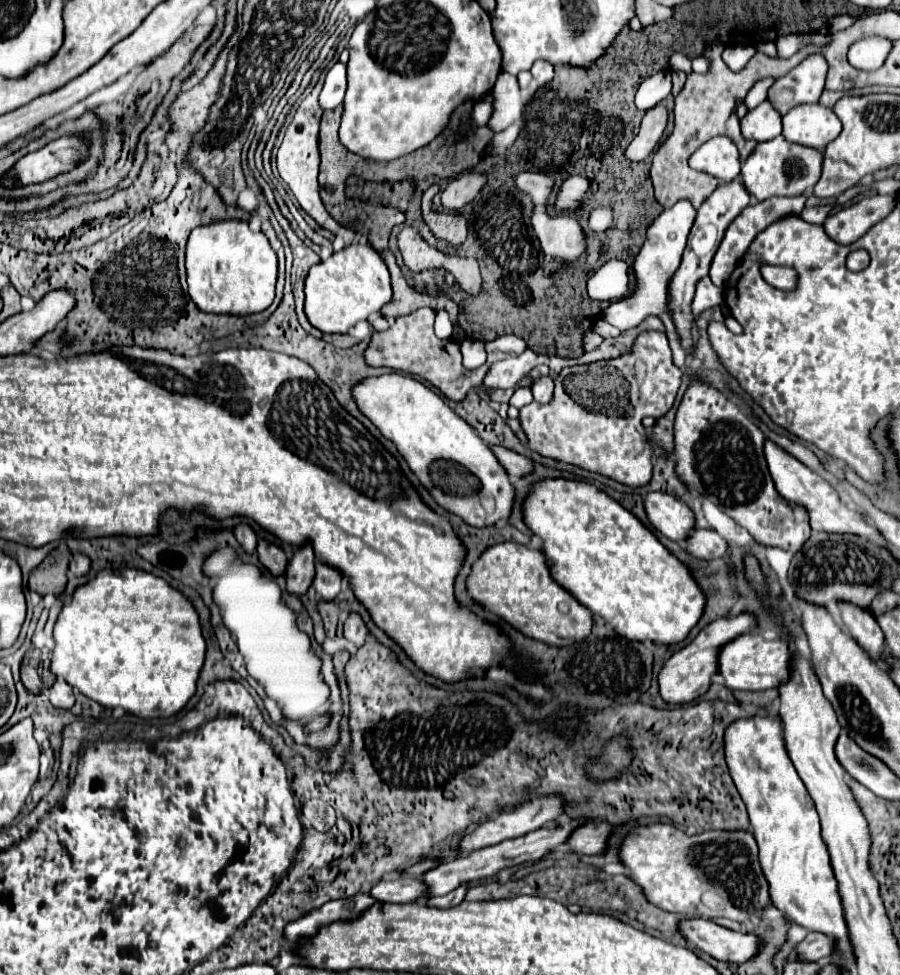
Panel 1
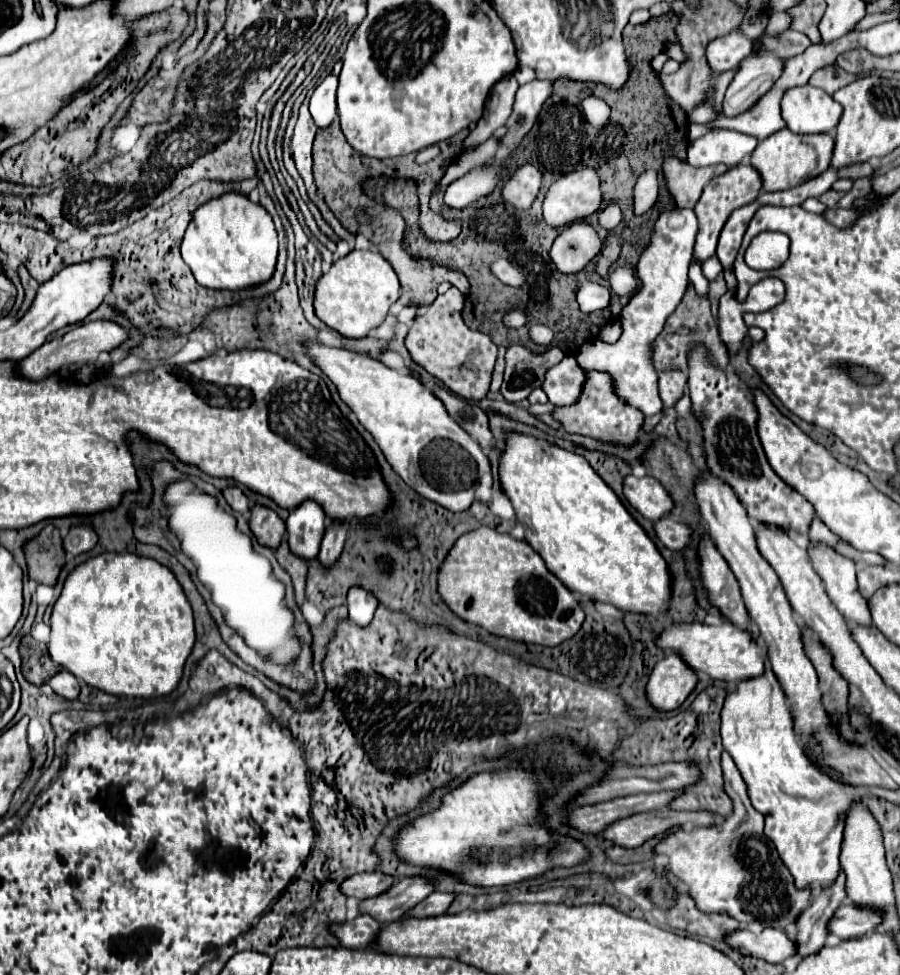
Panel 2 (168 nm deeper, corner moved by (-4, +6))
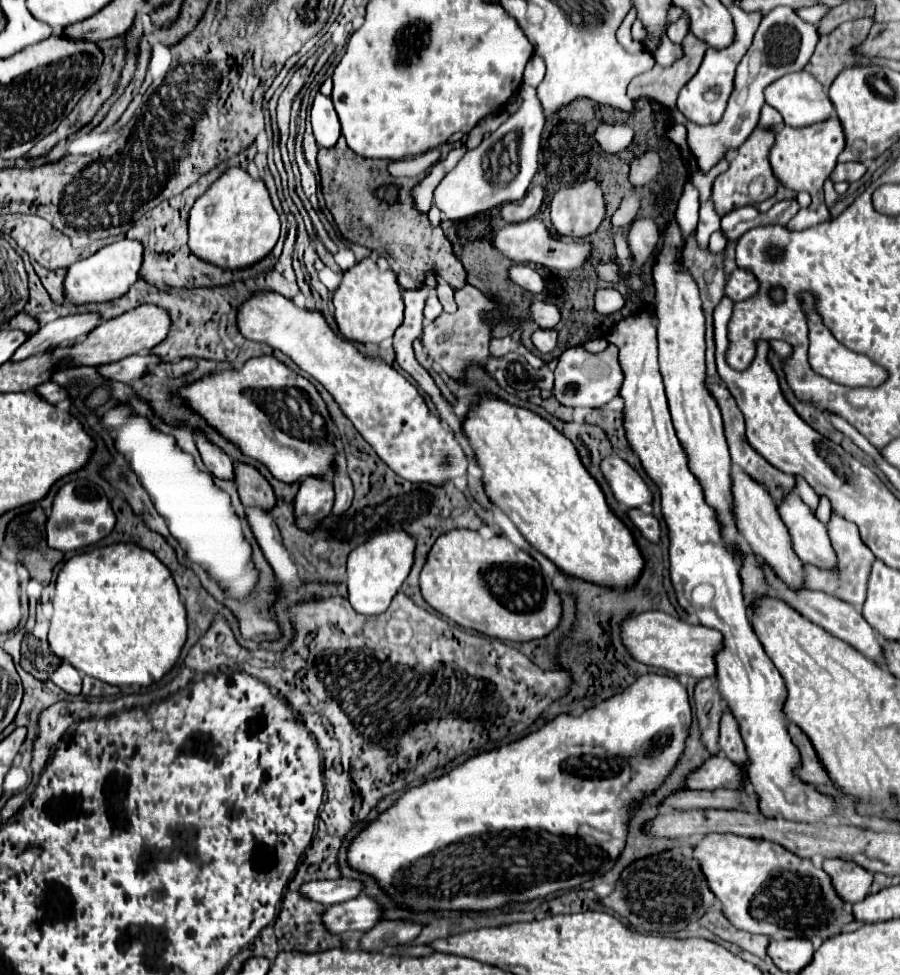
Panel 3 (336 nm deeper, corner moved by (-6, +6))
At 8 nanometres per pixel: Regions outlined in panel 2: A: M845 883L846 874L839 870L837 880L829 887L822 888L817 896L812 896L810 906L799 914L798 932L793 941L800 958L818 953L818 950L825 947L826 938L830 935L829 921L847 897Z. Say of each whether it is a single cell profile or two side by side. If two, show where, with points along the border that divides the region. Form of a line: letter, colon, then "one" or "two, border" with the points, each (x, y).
A: one

